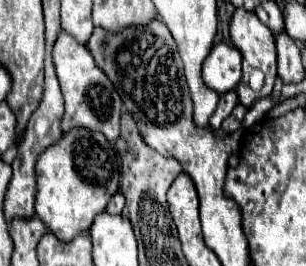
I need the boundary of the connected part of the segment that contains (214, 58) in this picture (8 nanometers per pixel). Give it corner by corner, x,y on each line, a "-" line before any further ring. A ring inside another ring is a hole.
226,43
214,45
214,51
204,63
204,83
216,93
226,93
238,87
242,75
242,57
240,53

